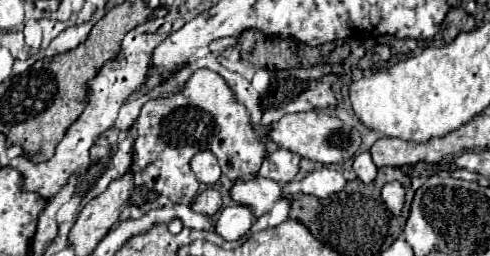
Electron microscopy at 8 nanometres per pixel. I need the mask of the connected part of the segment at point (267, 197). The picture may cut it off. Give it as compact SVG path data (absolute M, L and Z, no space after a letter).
M237 179L237 183L231 189L231 197L253 209L253 213L257 217L265 215L271 211L271 207L283 197L283 185L273 181L273 179L251 179L249 183L241 183L241 179Z

